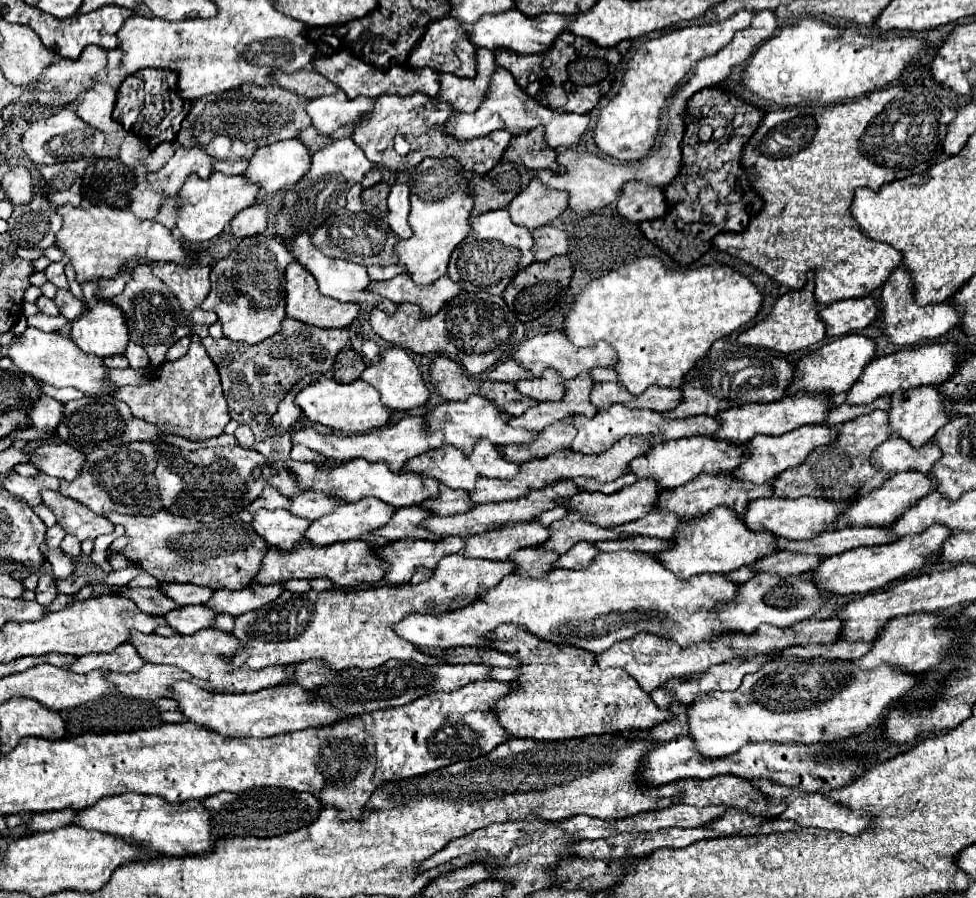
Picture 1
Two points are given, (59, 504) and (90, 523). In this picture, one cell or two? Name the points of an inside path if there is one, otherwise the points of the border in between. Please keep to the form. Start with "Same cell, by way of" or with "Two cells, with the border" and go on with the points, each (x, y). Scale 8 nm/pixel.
Same cell, by way of (81, 512), (91, 522)

